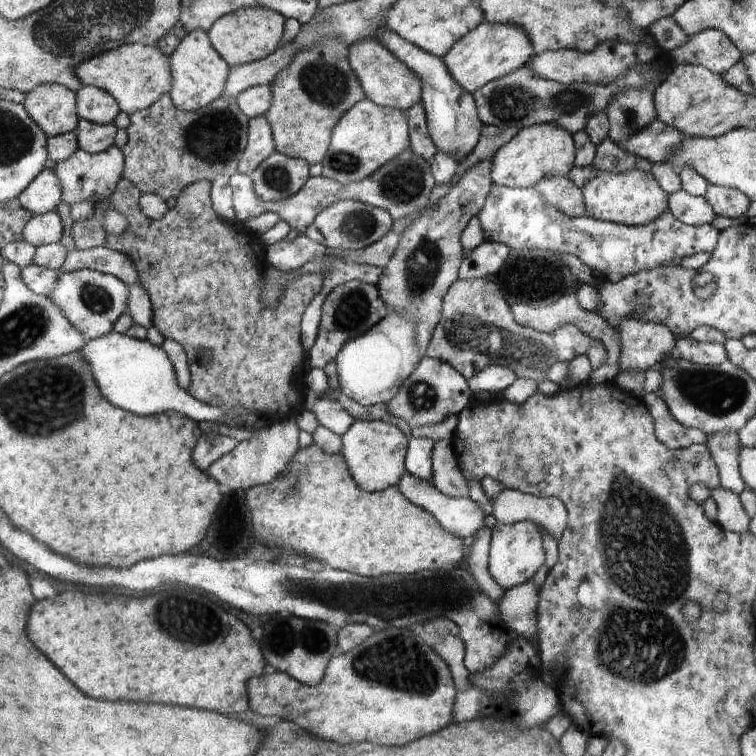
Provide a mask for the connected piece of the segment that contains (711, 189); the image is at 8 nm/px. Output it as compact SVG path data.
M709 184L703 196L718 216L740 218L748 214L752 200L742 191L730 187Z

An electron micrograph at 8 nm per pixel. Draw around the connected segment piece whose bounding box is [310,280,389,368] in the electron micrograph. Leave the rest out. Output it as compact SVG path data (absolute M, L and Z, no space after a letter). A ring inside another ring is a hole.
M350 280L335 286L322 304L319 331L314 346L310 349L311 366L324 368L326 364L330 364L349 341L361 337L388 314L389 307L386 302L382 302L377 285Z

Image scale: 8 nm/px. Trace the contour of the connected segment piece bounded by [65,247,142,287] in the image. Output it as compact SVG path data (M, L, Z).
M92 247L86 250L78 248L69 252L65 271L68 273L82 269L114 275L131 286L141 286L141 275L138 274L129 255L104 247Z

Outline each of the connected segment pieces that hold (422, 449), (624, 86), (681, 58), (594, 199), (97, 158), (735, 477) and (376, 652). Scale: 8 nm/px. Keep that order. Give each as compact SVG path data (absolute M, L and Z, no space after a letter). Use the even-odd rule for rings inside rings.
M414 438L409 440L408 452L405 456L407 472L420 480L432 478L432 457L434 440L430 438Z
M529 65L522 66L521 69L513 73L497 78L482 86L480 90L474 92L477 111L484 125L492 124L504 130L508 126L514 126L518 129L528 128L534 124L556 124L564 128L570 134L577 134L583 130L588 122L588 118L596 112L605 112L606 106L609 106L610 100L626 90L632 88L644 88L650 93L654 93L657 85L668 76L663 72L654 74L650 80L646 78L646 68L636 66L630 68L622 78L616 78L608 84L590 84L590 82L562 84L554 80L546 80L542 76L534 76Z
M702 30L689 37L686 44L669 51L674 64L702 65L722 75L744 58L741 49L721 30Z
M575 164L567 176L585 196L586 215L600 221L628 226L646 226L668 210L669 195L650 171L633 169L621 173L601 171L592 165L578 168Z
M116 144L112 149L105 150L100 154L86 154L85 150L80 149L72 155L70 160L52 164L52 167L62 180L64 201L68 202L70 206L78 208L82 201L90 201L95 204L102 202L104 198L108 198L110 194L114 193L118 182L124 177L125 155Z
M722 430L707 436L706 446L713 455L717 469L720 471L721 486L730 492L740 494L745 488L740 476L740 454L738 432L736 430Z
M408 628L374 632L366 642L338 658L334 656L332 660L325 670L326 678L316 686L306 686L306 683L280 671L266 674L266 678L250 678L250 708L262 716L266 714L290 720L302 726L302 730L310 730L310 734L338 744L372 742L380 746L404 746L424 734L444 728L450 722L457 686L453 675L450 676L449 664L434 652L424 636L418 638Z

